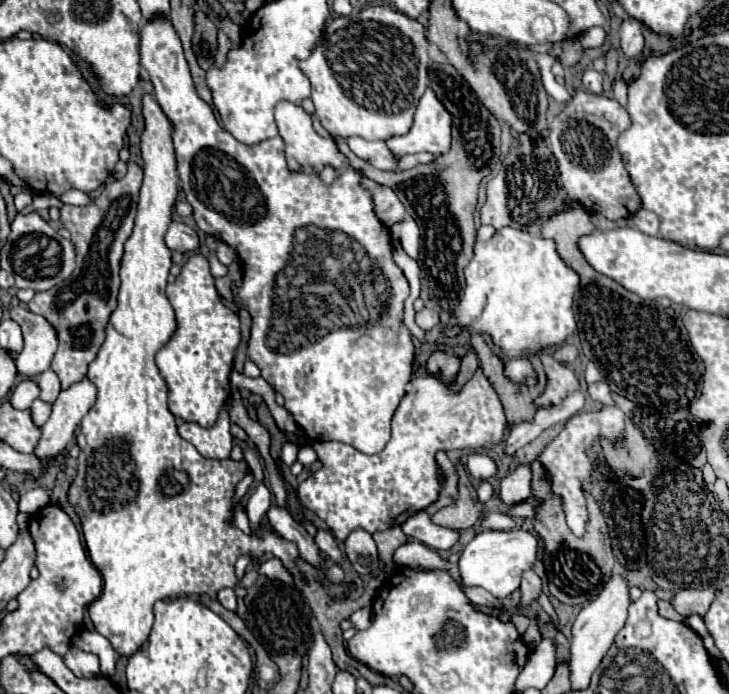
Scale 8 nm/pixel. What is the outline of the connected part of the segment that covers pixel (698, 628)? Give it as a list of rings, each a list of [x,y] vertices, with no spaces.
[[[688,615],[686,619],[684,619],[684,623],[690,627],[690,629],[694,629],[700,637],[706,637],[708,635],[708,629],[706,629],[706,625],[704,625],[704,619],[700,617],[700,615]]]

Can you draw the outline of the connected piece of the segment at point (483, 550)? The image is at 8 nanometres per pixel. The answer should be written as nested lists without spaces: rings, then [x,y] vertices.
[[[482,531],[460,553],[458,575],[464,587],[484,587],[490,595],[504,599],[520,589],[520,575],[536,559],[538,537],[528,531]]]

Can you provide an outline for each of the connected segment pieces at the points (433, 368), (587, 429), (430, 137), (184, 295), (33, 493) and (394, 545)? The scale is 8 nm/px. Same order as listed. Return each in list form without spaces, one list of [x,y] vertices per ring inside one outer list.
[[[438,351],[438,353],[432,353],[428,363],[426,363],[426,371],[428,373],[440,373],[446,381],[452,381],[456,377],[460,369],[460,363],[456,357],[452,357],[450,353],[444,353],[444,351]]]
[[[602,407],[600,411],[594,413],[578,413],[540,455],[540,461],[552,475],[552,493],[562,499],[566,521],[576,535],[582,535],[586,527],[586,505],[580,487],[592,477],[590,473],[594,469],[594,465],[586,457],[586,449],[600,437],[608,437],[612,441],[618,441],[618,445],[622,445],[622,433],[624,433],[624,413],[618,407]]]
[[[432,89],[422,95],[412,129],[406,135],[386,139],[386,145],[394,159],[422,151],[440,155],[450,149],[450,113],[442,109],[442,103],[434,97]]]
[[[192,253],[180,275],[166,287],[166,297],[176,313],[176,331],[156,353],[156,365],[168,387],[168,409],[174,417],[212,427],[220,409],[230,399],[230,371],[234,351],[240,343],[238,315],[222,303],[202,253]]]
[[[36,487],[36,489],[30,489],[28,493],[20,495],[18,507],[20,507],[20,511],[24,511],[24,513],[28,513],[28,515],[34,515],[34,513],[40,511],[42,507],[46,507],[50,501],[52,501],[50,491],[44,489],[44,487]]]
[[[396,525],[396,527],[390,527],[390,529],[384,529],[384,531],[374,533],[374,541],[376,541],[376,545],[378,545],[379,557],[385,563],[383,571],[377,578],[385,581],[387,577],[391,576],[395,567],[393,560],[394,552],[402,543],[408,541],[408,537],[406,537],[406,535],[402,533],[402,529]]]

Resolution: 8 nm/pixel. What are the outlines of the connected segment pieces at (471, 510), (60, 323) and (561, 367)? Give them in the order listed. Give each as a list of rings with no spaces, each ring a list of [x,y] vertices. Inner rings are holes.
[[[458,463],[456,469],[458,469],[458,477],[460,477],[458,479],[458,499],[452,505],[448,505],[448,507],[440,509],[438,513],[434,513],[432,523],[462,531],[462,529],[472,527],[478,521],[482,507],[478,503],[476,489],[468,479],[466,469],[460,463]]]
[[[128,161],[128,173],[126,177],[104,185],[102,193],[92,199],[90,205],[86,207],[72,207],[72,205],[62,205],[60,207],[60,221],[62,225],[70,231],[72,241],[76,245],[76,269],[74,273],[56,285],[54,289],[48,289],[46,293],[36,293],[34,299],[28,303],[28,309],[36,315],[42,315],[58,335],[58,351],[52,359],[52,371],[58,375],[62,389],[68,389],[70,385],[82,381],[86,377],[88,365],[96,359],[98,349],[102,347],[106,339],[106,325],[110,321],[110,315],[116,309],[116,297],[120,289],[120,261],[124,255],[124,243],[132,235],[134,229],[134,217],[136,217],[136,207],[138,207],[138,191],[142,185],[142,167],[136,165],[134,161]]]
[[[542,353],[540,357],[544,361],[544,371],[548,375],[548,387],[546,387],[544,395],[540,395],[536,399],[536,403],[548,403],[552,407],[558,407],[568,393],[580,389],[580,383],[576,379],[574,371],[568,365],[556,361],[550,353]]]

